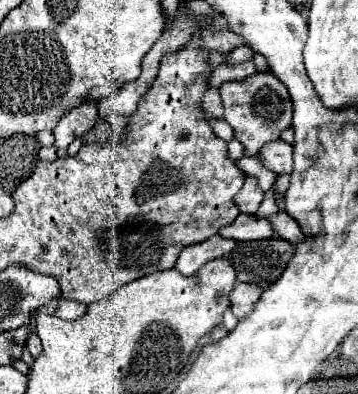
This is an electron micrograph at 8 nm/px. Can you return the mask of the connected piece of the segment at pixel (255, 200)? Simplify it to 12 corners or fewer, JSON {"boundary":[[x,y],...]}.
{"boundary":[[246,174],[245,186],[235,204],[245,214],[255,214],[263,190]]}

